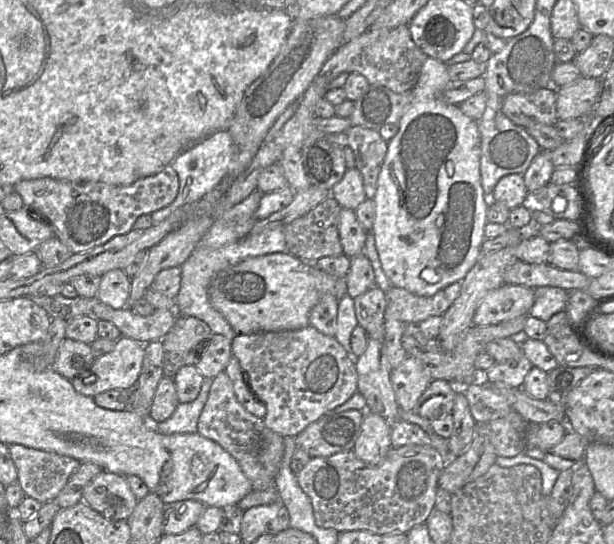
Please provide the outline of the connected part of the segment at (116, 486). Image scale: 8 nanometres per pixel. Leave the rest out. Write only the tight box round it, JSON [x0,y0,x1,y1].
[82,470,139,520]

